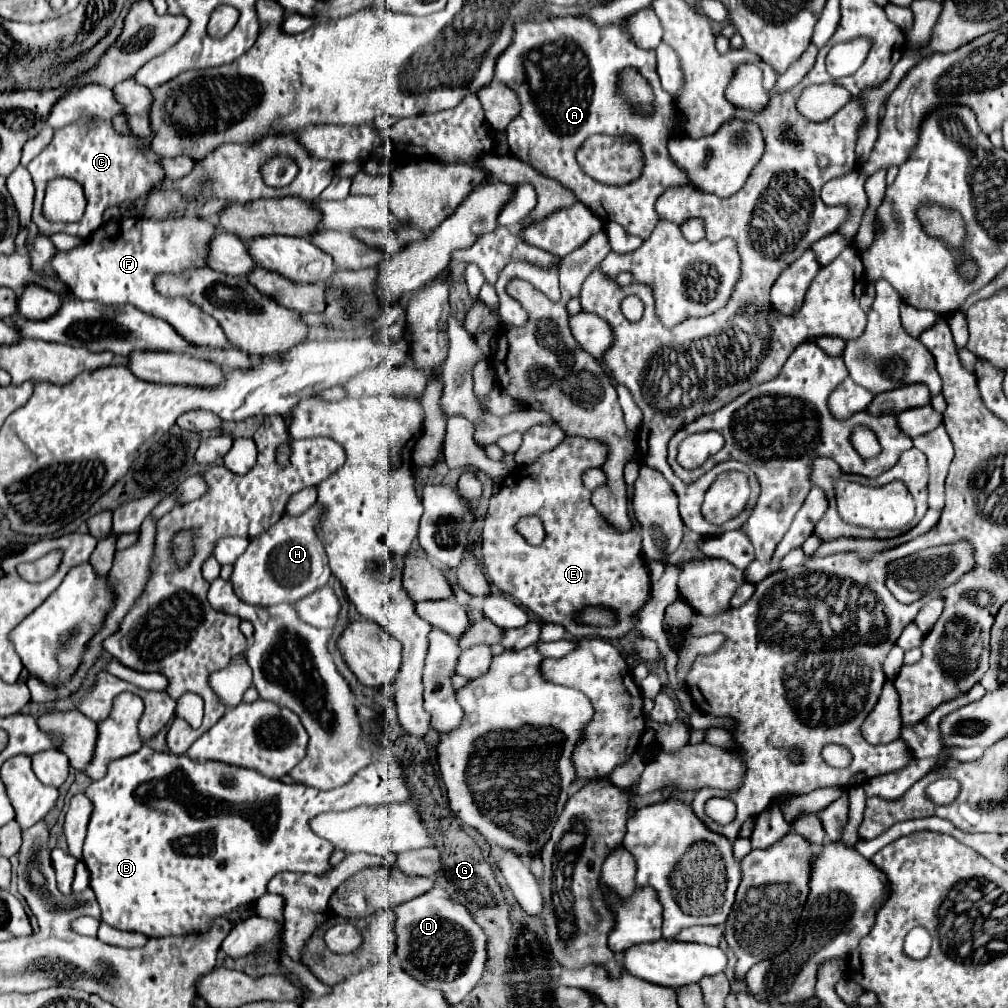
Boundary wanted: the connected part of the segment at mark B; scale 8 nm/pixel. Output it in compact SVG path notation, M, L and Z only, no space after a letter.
M142 745L140 751L136 751L134 755L122 757L118 761L110 763L110 769L106 773L104 779L94 781L86 795L90 797L90 801L94 803L94 813L90 818L87 835L82 850L82 860L90 871L90 889L94 891L100 911L102 911L102 921L112 925L114 929L120 931L138 931L144 933L146 937L166 937L166 935L190 935L190 933L206 933L206 929L212 927L212 923L222 917L222 915L230 915L236 913L240 907L244 905L252 905L256 903L264 893L266 893L266 885L268 881L280 873L280 871L294 871L294 873L312 873L312 875L324 875L326 871L332 869L330 865L330 855L334 851L332 843L318 837L316 833L312 833L310 829L310 819L326 813L326 811L346 811L346 809L354 809L358 805L390 805L390 803L404 803L412 799L412 791L406 783L406 775L402 769L402 763L398 759L390 761L390 763L378 763L378 765L368 765L366 769L360 769L350 783L332 789L332 791L318 791L314 787L308 785L286 785L278 779L270 779L264 777L260 771L254 769L246 769L246 767L236 767L236 765L226 765L222 761L194 761L188 755L174 755L174 753L166 753L166 751L156 751L150 749L148 745Z

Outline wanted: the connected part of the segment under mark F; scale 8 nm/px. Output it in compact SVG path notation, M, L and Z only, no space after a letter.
M186 215L180 219L168 219L168 221L152 221L152 219L136 219L136 217L122 217L118 221L104 223L98 231L92 233L92 239L84 239L78 247L70 251L56 251L50 259L52 271L68 285L72 295L76 295L82 301L98 301L108 305L120 305L120 303L132 303L134 307L166 319L182 337L186 337L190 343L200 347L232 347L226 341L226 335L218 321L210 315L206 315L202 309L198 309L194 303L190 303L186 297L164 297L154 289L154 279L162 273L182 273L186 269L198 269L206 267L208 247L214 235L218 233L218 227L202 217Z

